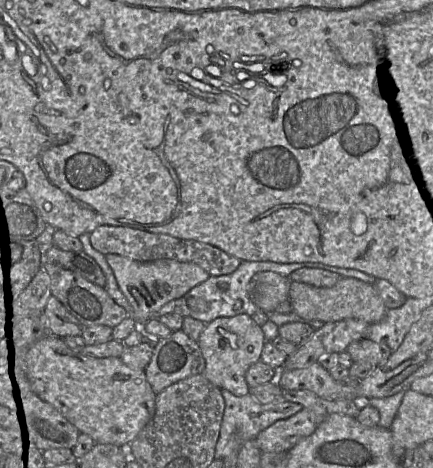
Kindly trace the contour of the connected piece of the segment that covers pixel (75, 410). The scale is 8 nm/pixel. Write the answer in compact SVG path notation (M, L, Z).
M48 336L33 350L30 369L38 396L52 404L81 433L90 436L97 444L113 444L127 448L154 415L157 394L148 383L145 372L130 368L120 357L86 356L70 349L63 338Z

